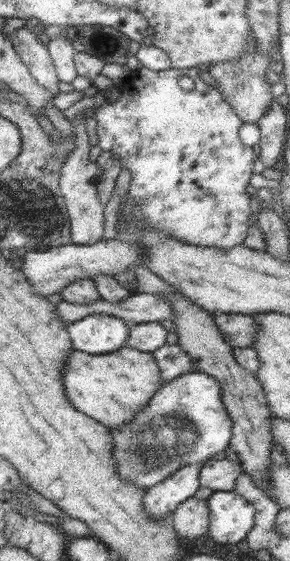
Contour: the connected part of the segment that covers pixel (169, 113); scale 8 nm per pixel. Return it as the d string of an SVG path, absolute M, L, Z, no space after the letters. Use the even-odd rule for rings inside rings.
M148 67L132 70L129 78L119 86L121 98L109 106L97 109L98 145L102 151L112 153L121 170L131 170L133 181L129 195L136 201L130 209L121 209L117 223L117 232L123 234L127 217L135 213L135 229L155 229L178 240L207 247L232 249L243 244L249 235L251 218L251 197L247 185L255 175L257 153L252 147L246 147L239 139L239 129L243 119L223 93L215 86L205 83L196 68L171 68L155 71ZM179 77L189 77L196 83L191 91L181 89Z

